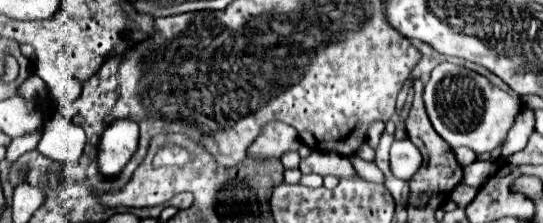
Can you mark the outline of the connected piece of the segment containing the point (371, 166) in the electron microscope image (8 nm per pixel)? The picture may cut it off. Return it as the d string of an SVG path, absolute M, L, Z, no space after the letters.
M356 154L350 156L349 159L353 167L356 167L360 178L384 185L383 173L373 162L364 161Z

